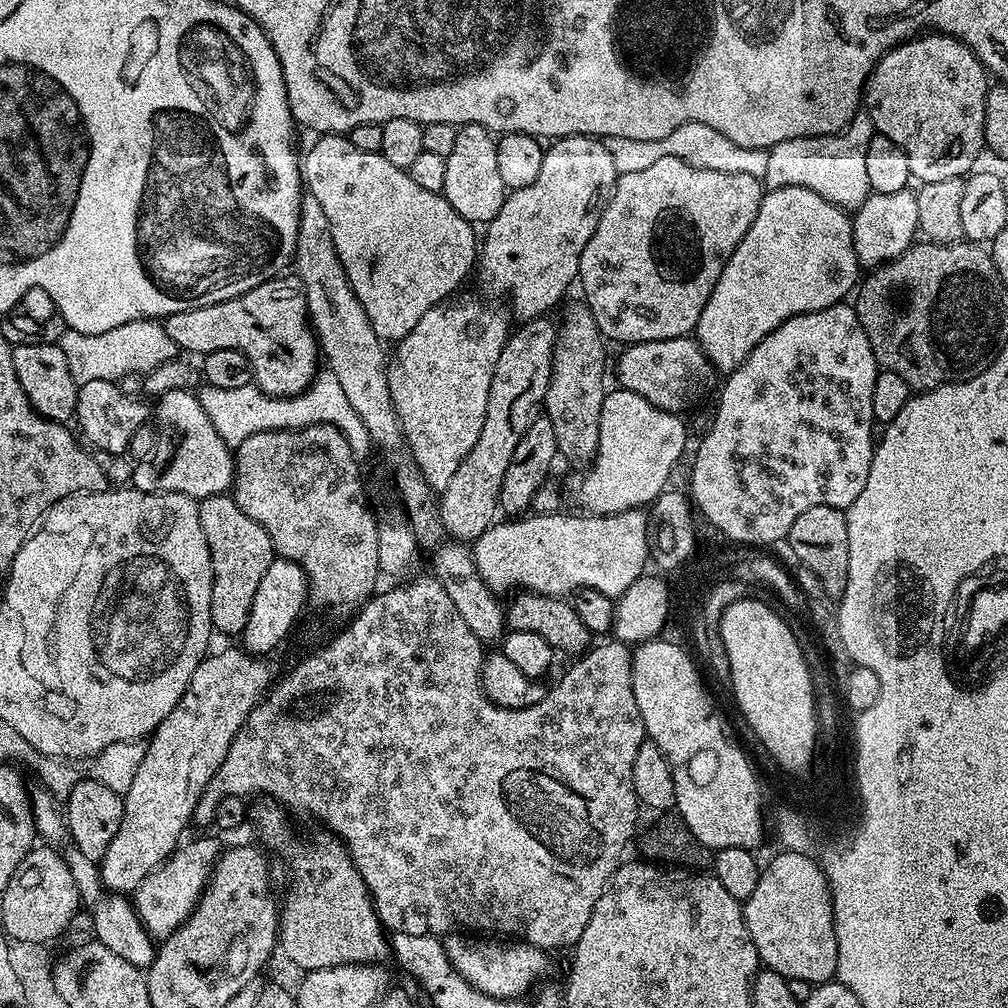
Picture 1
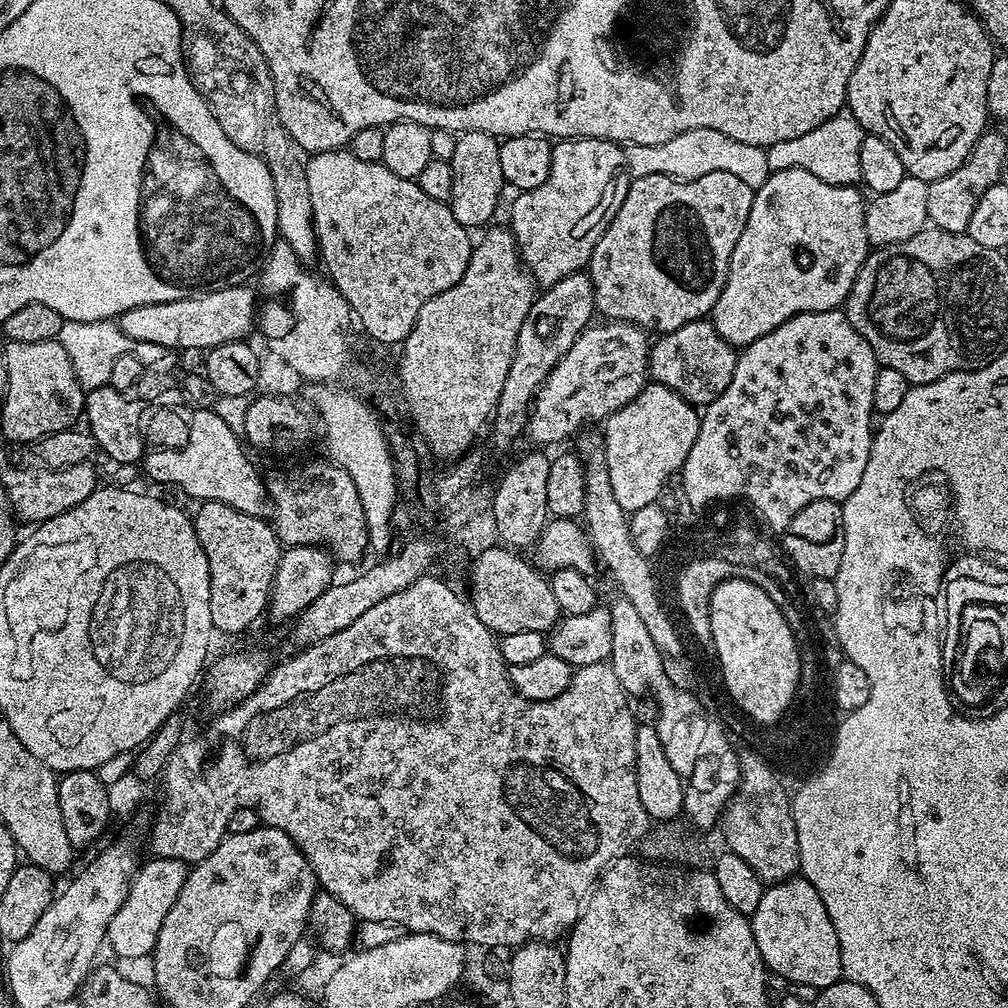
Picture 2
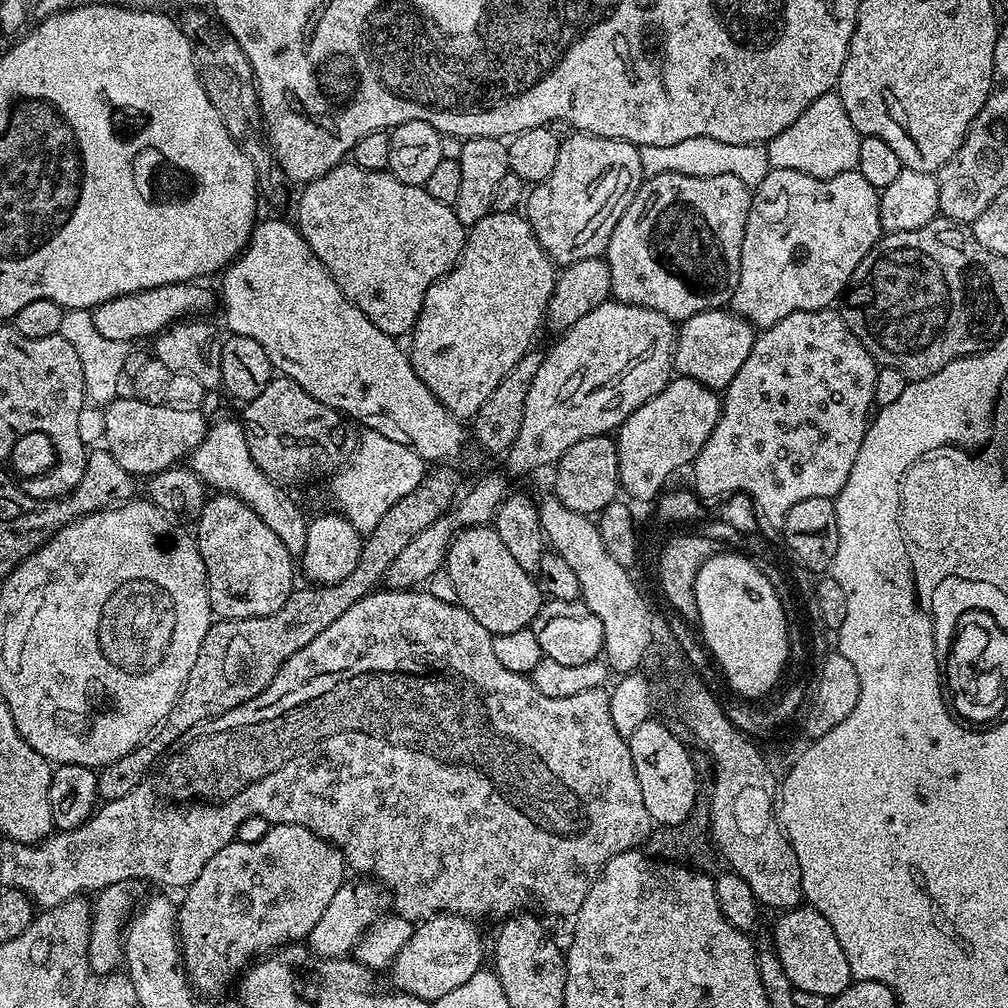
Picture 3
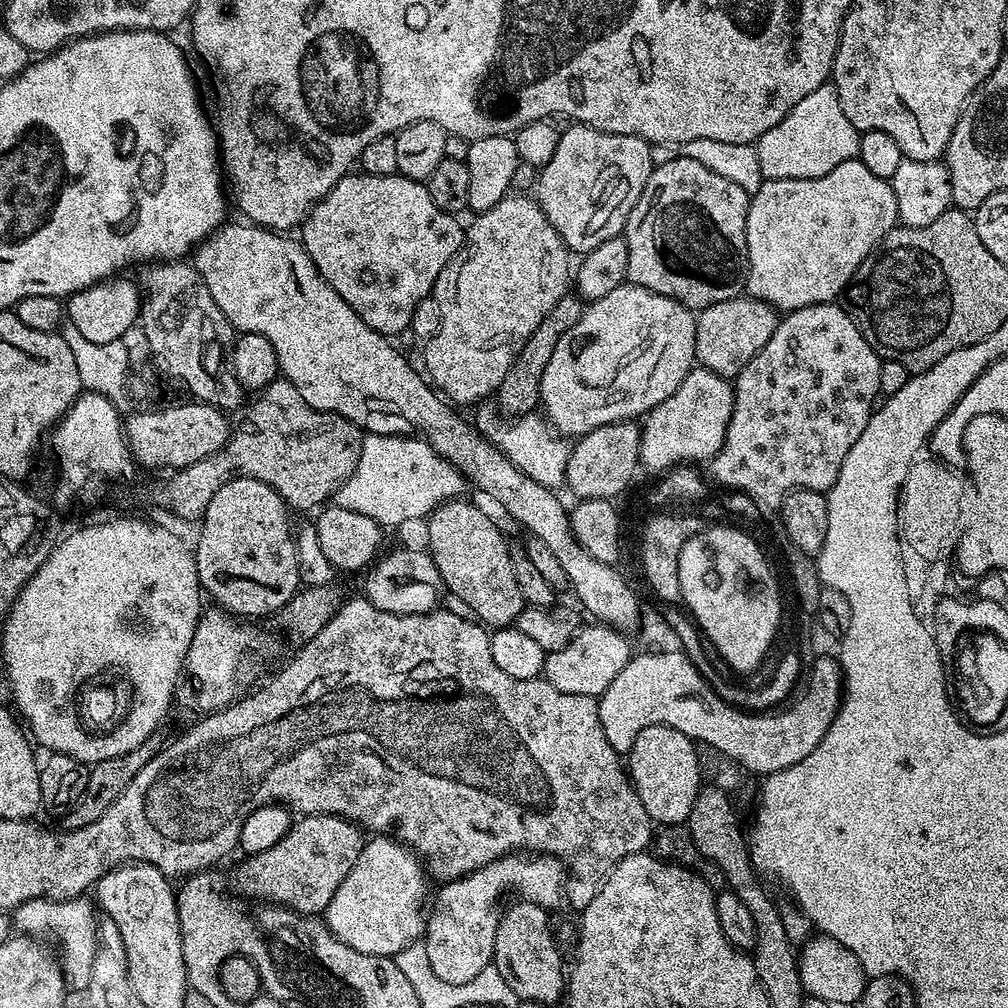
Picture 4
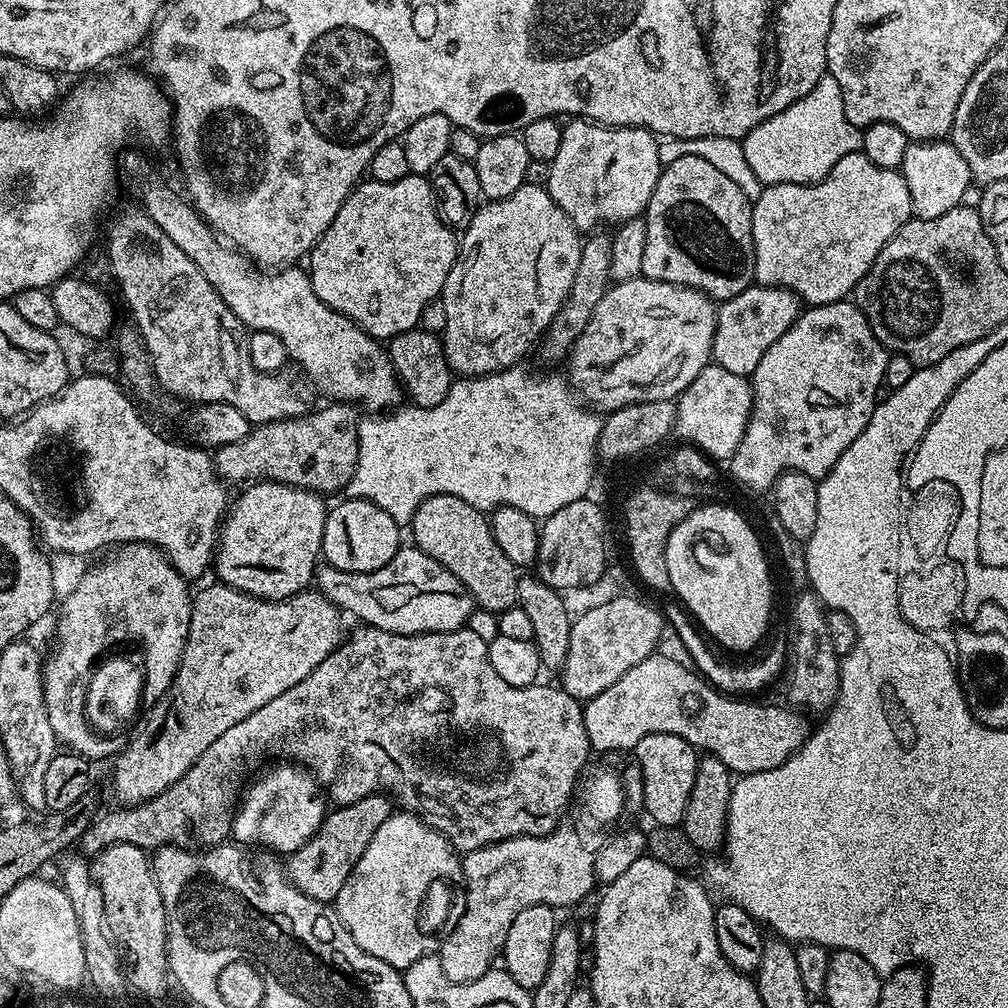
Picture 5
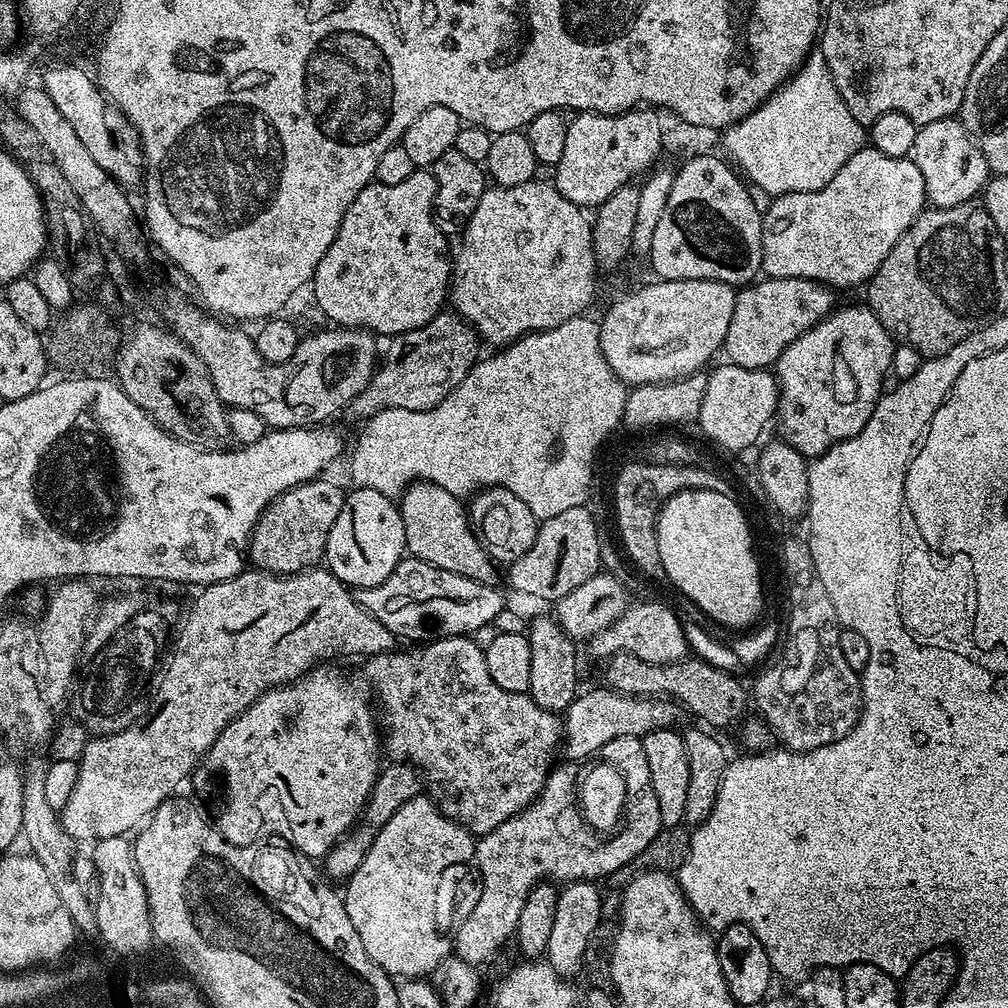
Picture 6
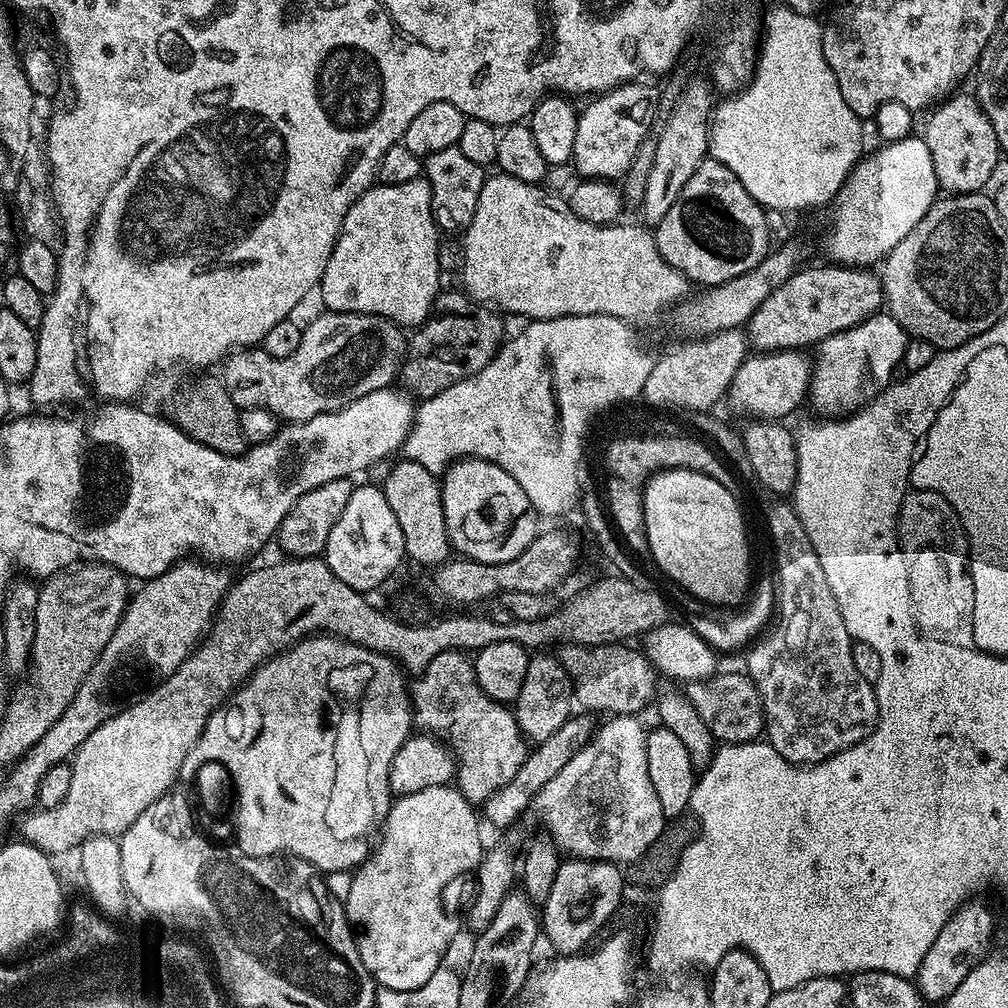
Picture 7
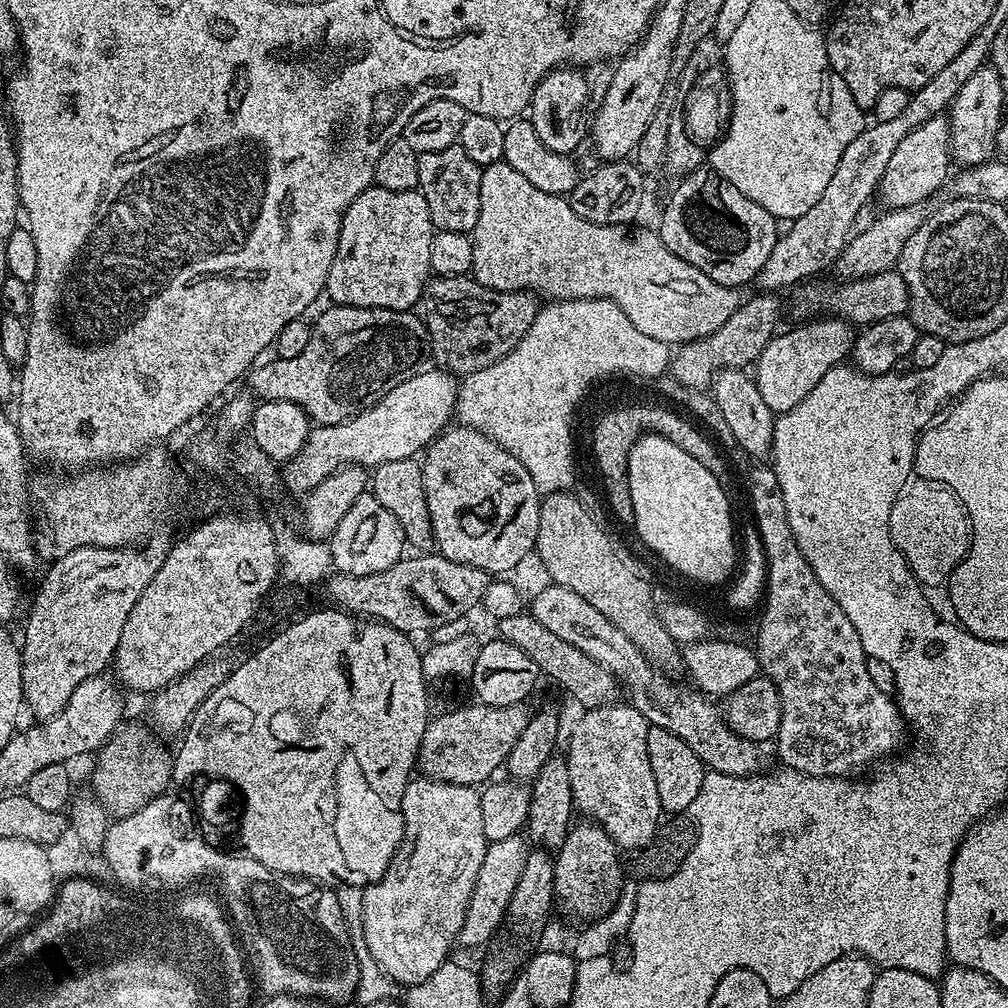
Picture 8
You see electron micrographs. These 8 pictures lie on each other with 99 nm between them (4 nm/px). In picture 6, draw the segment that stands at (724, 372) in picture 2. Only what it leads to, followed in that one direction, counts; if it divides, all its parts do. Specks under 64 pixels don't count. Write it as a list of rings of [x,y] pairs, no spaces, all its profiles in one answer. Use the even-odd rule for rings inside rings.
[[[769,276],[741,287],[736,293],[730,330],[726,330],[723,355],[728,355],[725,357],[731,363],[743,368],[771,369],[794,338],[806,334],[806,330],[826,319],[828,313],[837,307],[836,296],[837,293],[827,284],[802,278]]]

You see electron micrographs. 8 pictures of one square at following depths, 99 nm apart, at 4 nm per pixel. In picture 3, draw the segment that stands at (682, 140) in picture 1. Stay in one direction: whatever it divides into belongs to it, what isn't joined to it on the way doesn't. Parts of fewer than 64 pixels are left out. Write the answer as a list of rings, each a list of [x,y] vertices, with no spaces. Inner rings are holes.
[[[699,136],[698,138],[686,138],[683,142],[674,142],[674,146],[639,146],[639,150],[645,177],[657,176],[658,174],[686,174],[694,178],[710,178],[718,174],[730,174],[734,178],[738,178],[738,182],[742,182],[747,188],[754,190],[770,171],[768,149],[759,144],[718,142],[718,138]]]

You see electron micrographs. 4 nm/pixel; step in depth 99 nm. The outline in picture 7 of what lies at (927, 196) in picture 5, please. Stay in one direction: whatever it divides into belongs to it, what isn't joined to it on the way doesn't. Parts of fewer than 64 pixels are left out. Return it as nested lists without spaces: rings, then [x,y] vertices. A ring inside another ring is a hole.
[[[972,94],[960,95],[947,97],[931,113],[933,116],[929,118],[924,132],[922,131],[922,138],[926,146],[930,146],[930,154],[934,158],[937,185],[948,194],[981,191],[985,187],[983,184],[995,174],[996,163],[1002,155],[994,126],[990,126],[986,114],[980,108],[979,100]]]

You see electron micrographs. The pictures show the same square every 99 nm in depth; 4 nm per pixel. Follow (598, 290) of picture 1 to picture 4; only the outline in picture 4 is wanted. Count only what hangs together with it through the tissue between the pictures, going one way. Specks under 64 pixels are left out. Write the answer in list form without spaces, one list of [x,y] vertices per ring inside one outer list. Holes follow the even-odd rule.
[[[679,156],[665,164],[653,167],[650,178],[638,198],[638,202],[630,210],[630,214],[624,223],[622,233],[626,242],[626,270],[628,271],[627,283],[637,284],[654,294],[662,294],[666,298],[674,298],[680,304],[688,308],[699,310],[706,306],[714,306],[714,302],[726,302],[730,298],[741,295],[745,291],[748,282],[748,243],[746,242],[746,218],[748,217],[749,193],[742,190],[742,186],[734,186],[730,178],[722,178],[722,174],[714,174],[714,170],[706,170],[702,162],[694,162],[694,158]]]

